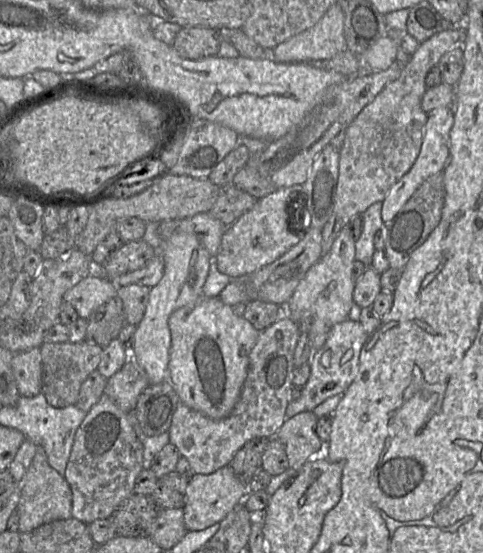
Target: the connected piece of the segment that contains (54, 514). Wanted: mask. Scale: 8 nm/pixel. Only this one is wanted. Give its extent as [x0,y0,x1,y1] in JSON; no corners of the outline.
[17,447,73,533]

